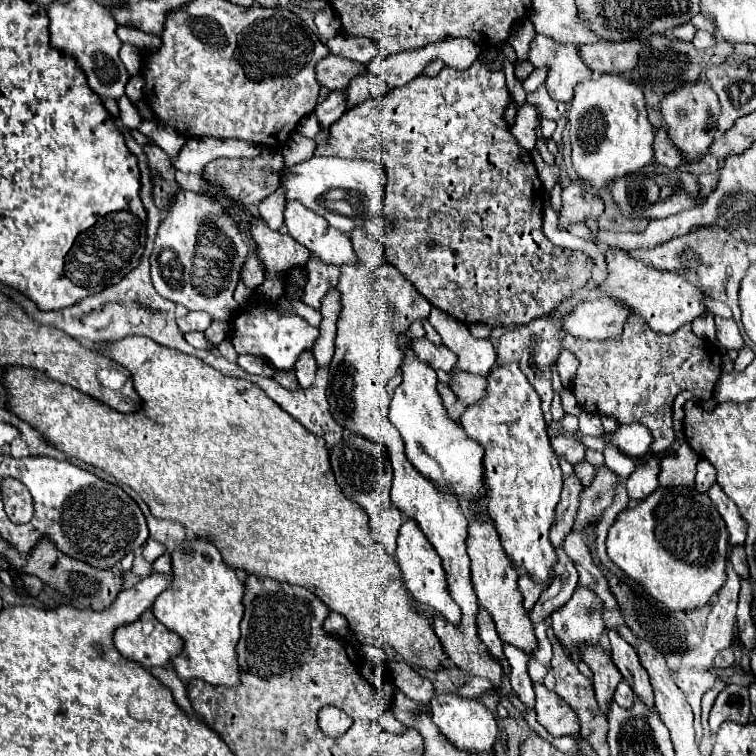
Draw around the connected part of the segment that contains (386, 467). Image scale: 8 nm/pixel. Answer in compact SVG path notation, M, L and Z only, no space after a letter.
M344 429L342 443L338 443L338 445L334 445L334 449L330 449L330 465L332 465L332 471L336 475L336 481L342 489L342 493L348 499L356 501L368 513L374 537L380 541L380 545L390 555L394 555L398 529L402 525L402 513L390 501L392 465L390 465L386 447L382 443L370 441L366 437L358 437L356 433L350 433L348 429Z

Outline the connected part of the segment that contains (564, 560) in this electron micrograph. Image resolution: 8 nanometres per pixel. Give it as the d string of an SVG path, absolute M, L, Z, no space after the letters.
M562 547L556 549L556 557L558 565L554 569L558 569L558 577L550 583L550 587L540 595L538 603L534 605L534 615L530 615L532 623L548 619L554 609L564 605L572 597L578 585L578 573L574 569L574 563L570 563L570 557L562 551Z

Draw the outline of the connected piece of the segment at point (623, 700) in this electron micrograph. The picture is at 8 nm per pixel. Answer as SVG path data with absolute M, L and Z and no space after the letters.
M620 681L616 691L614 691L614 701L624 707L624 709L630 709L634 705L634 693L630 689L630 685L626 681Z

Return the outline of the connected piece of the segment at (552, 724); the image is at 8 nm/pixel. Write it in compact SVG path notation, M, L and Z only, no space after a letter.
M534 685L534 691L536 691L538 723L546 727L546 731L552 737L576 735L580 731L576 713L562 701L562 697L548 691L544 685Z

